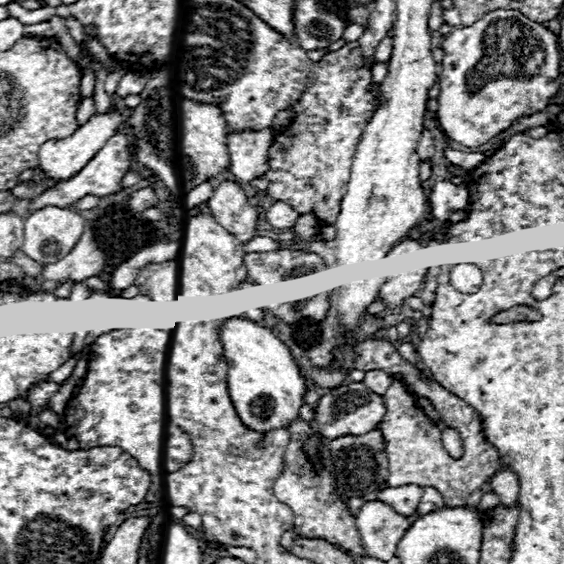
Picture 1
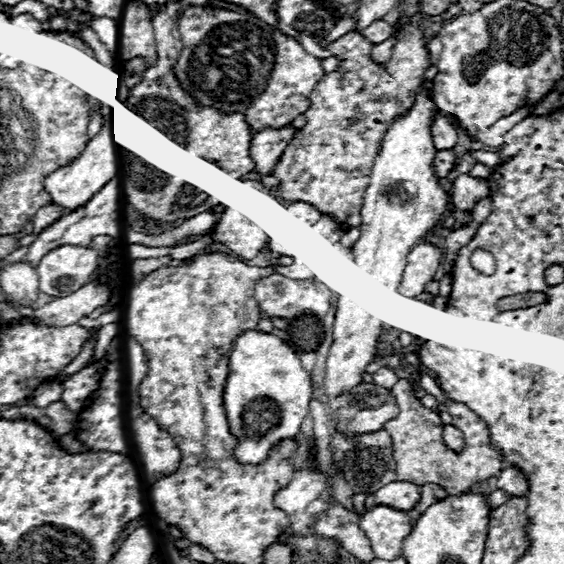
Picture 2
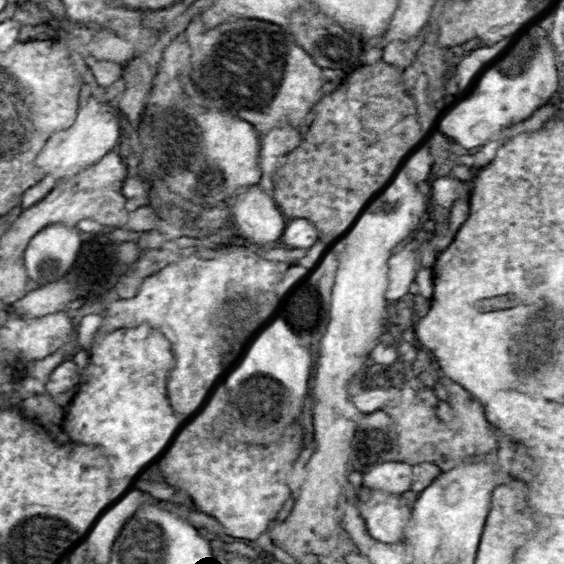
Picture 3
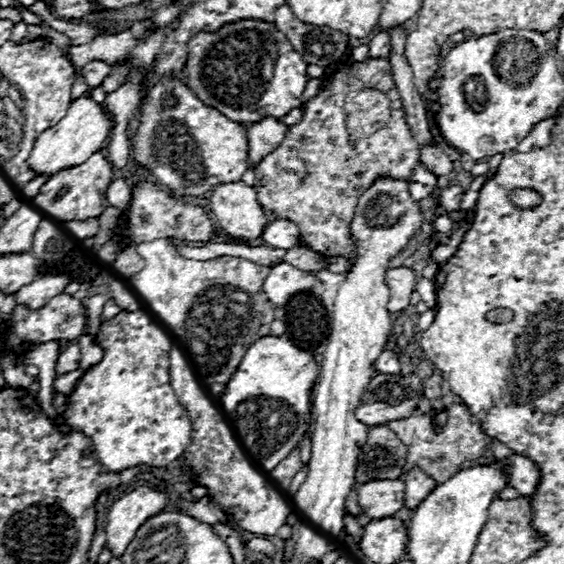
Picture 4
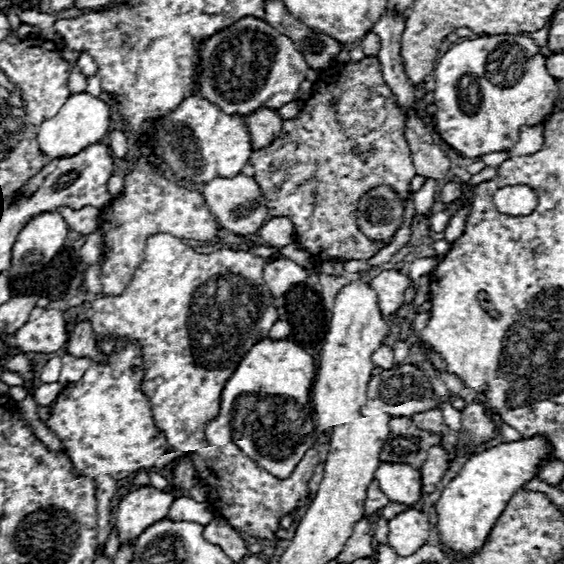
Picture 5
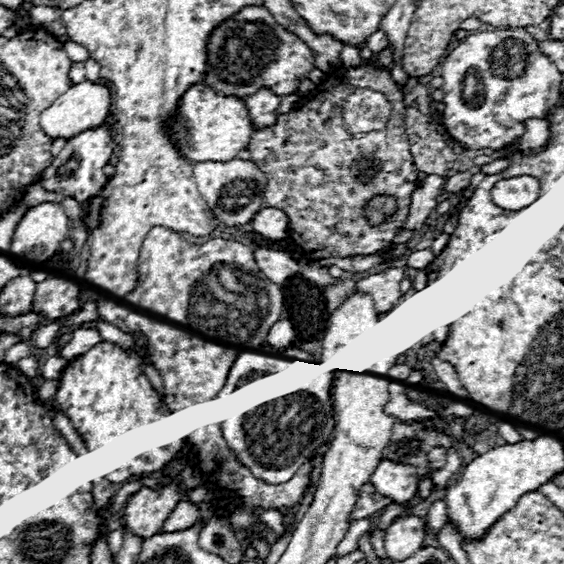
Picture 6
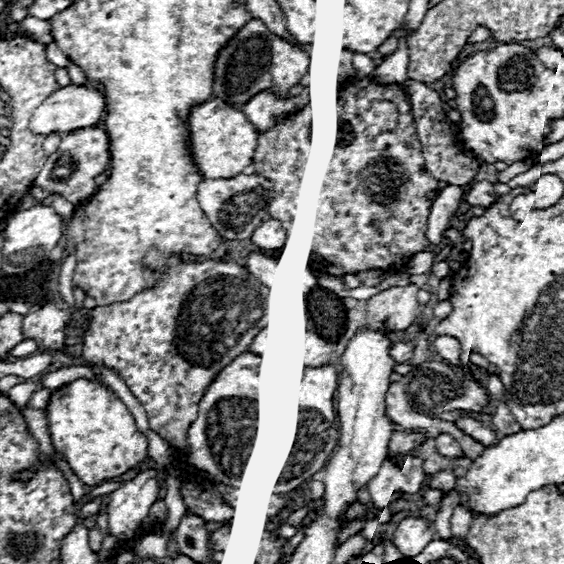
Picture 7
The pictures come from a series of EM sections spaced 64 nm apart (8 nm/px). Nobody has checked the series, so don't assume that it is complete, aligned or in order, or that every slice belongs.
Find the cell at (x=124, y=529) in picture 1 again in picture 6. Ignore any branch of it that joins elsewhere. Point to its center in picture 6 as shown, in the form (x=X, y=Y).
(x=145, y=514)

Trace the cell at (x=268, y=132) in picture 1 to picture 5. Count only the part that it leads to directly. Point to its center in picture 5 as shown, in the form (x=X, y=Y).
(x=265, y=126)

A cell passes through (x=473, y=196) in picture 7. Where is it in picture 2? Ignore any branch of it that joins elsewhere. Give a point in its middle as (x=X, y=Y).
(x=469, y=191)

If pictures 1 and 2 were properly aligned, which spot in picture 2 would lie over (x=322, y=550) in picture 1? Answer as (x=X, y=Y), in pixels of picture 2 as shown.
(x=321, y=551)

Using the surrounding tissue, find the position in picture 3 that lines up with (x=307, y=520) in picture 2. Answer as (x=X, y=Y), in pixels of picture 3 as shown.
(x=308, y=498)

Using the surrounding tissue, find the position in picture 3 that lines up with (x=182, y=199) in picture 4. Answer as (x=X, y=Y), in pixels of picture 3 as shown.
(x=200, y=200)

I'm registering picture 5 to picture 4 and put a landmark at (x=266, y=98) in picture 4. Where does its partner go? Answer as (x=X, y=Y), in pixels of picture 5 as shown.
(x=263, y=96)

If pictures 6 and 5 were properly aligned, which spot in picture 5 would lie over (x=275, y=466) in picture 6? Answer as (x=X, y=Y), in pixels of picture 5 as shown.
(x=276, y=463)

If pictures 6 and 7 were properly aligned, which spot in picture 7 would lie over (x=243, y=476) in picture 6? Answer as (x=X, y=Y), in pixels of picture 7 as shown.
(x=214, y=480)

